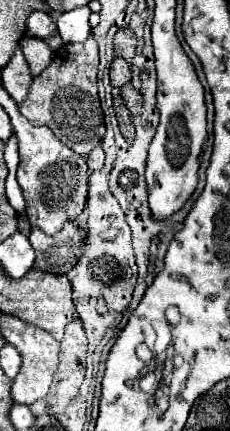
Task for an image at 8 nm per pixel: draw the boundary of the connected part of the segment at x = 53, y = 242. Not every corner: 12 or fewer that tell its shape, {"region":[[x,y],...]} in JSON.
{"region":[[64,223],[56,237],[32,227],[34,267],[68,273],[82,255],[82,235]]}

